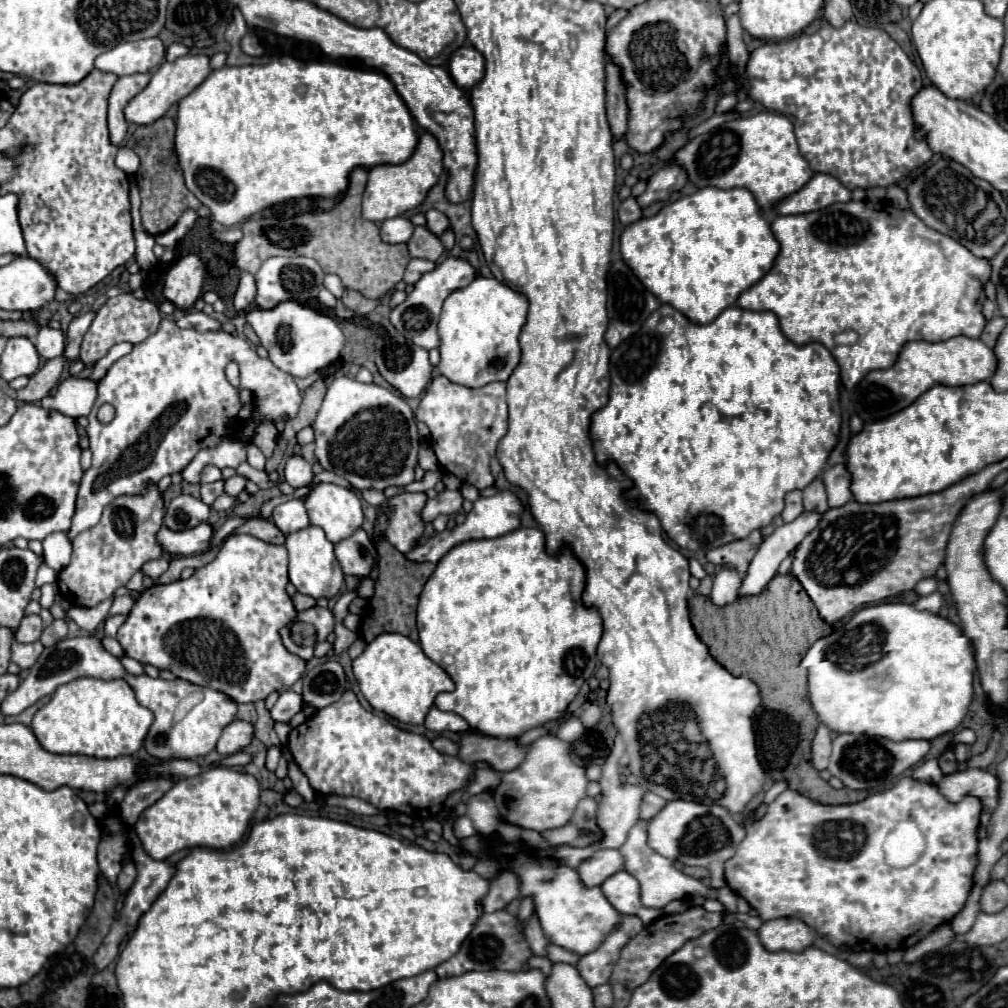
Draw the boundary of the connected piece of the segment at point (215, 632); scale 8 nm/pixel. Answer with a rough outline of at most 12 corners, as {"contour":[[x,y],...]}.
{"contour":[[230,535],[190,579],[152,585],[124,653],[236,703],[304,661],[288,553]]}

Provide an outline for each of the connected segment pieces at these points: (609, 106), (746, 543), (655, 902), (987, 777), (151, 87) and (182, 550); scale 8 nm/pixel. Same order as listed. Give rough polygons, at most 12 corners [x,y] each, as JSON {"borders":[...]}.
{"borders":[[[606,59],[606,111],[614,141],[628,121],[620,71]],[[760,531],[706,551],[714,565],[744,573],[762,543]],[[646,823],[620,847],[642,889],[644,907],[688,897],[718,899],[718,889],[674,867],[648,847]],[[982,769],[946,775],[938,789],[952,803],[982,803],[982,823],[998,807],[1000,781]],[[208,55],[162,63],[124,109],[150,125],[206,81]],[[210,523],[186,531],[162,527],[156,541],[164,553],[184,557],[204,553]]]}

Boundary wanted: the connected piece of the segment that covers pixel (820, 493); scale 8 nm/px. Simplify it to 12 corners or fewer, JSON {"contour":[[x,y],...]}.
{"contour":[[814,479],[804,489],[804,511],[828,509],[824,483]]}

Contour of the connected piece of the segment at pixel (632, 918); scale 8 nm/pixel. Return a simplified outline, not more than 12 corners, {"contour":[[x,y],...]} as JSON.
{"contour":[[636,915],[576,963],[588,987],[608,983],[620,949],[644,929]]}

